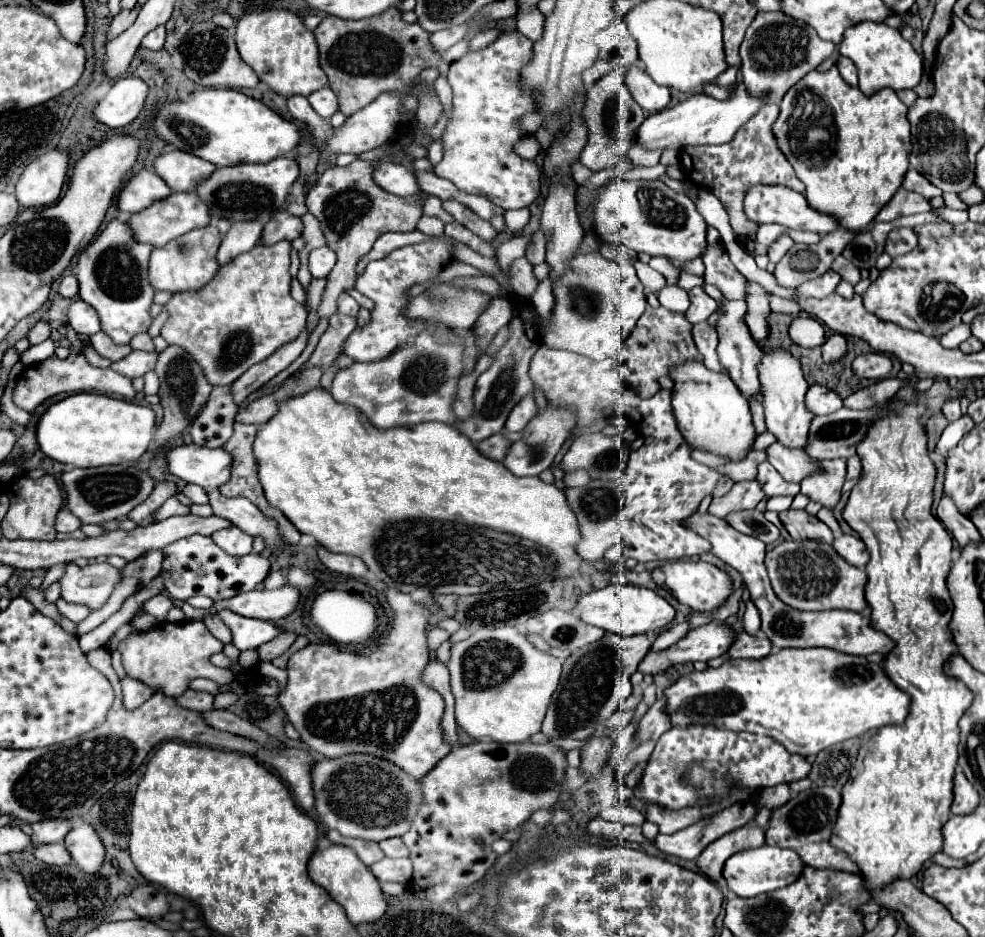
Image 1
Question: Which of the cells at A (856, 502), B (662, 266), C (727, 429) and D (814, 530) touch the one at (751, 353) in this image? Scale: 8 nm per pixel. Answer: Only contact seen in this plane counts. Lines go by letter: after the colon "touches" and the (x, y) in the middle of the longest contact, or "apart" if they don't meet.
A: apart
B: apart
C: touches (738, 388)
D: apart

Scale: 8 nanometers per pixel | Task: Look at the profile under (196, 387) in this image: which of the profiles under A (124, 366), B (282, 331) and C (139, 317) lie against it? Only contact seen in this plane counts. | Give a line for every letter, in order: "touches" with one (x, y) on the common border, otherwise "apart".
A: touches (156, 361)
B: touches (194, 360)
C: apart

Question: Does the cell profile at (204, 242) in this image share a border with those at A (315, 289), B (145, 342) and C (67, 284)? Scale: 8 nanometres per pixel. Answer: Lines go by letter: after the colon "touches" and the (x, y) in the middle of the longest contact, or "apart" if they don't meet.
A: apart
B: apart
C: apart

